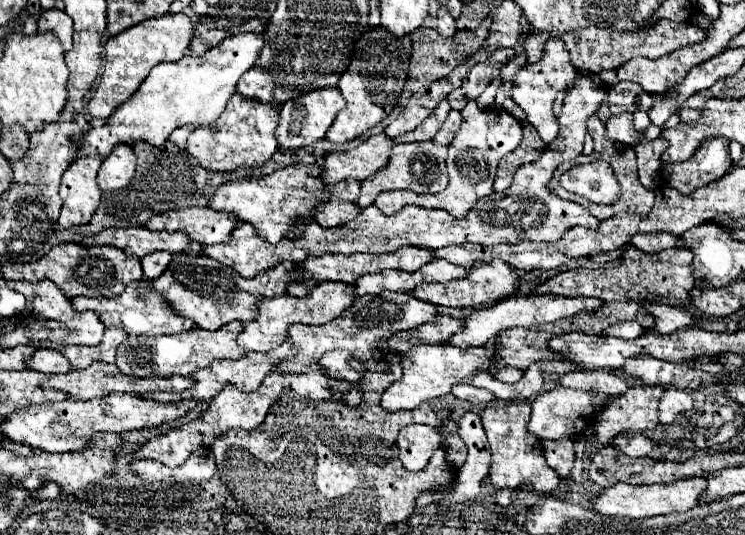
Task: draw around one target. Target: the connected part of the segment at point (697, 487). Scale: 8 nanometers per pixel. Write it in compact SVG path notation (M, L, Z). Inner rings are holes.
M703 476L683 478L669 484L653 484L653 486L629 486L619 482L617 486L607 488L595 502L593 510L605 514L605 516L627 516L627 518L651 518L659 514L671 514L671 512L685 512L691 508L701 506L701 496L707 490L707 480Z

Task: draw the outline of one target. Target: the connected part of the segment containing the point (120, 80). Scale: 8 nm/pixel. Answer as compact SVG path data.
M165 14L161 18L151 18L149 22L141 22L141 26L133 26L113 36L105 44L105 70L101 74L101 82L93 98L89 100L89 114L93 118L107 120L117 106L121 106L149 76L149 70L161 62L177 62L185 56L189 42L193 38L193 24L185 14Z

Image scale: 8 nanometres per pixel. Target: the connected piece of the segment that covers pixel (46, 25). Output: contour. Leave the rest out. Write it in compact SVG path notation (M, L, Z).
M45 10L39 18L39 32L49 32L59 38L63 50L67 52L71 48L71 36L73 36L73 20L63 10Z

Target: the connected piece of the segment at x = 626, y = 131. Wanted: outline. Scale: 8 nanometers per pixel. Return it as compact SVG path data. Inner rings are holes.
M617 114L607 120L607 136L627 146L631 146L629 142L639 140L637 134L633 134L633 124L627 122L627 114Z

